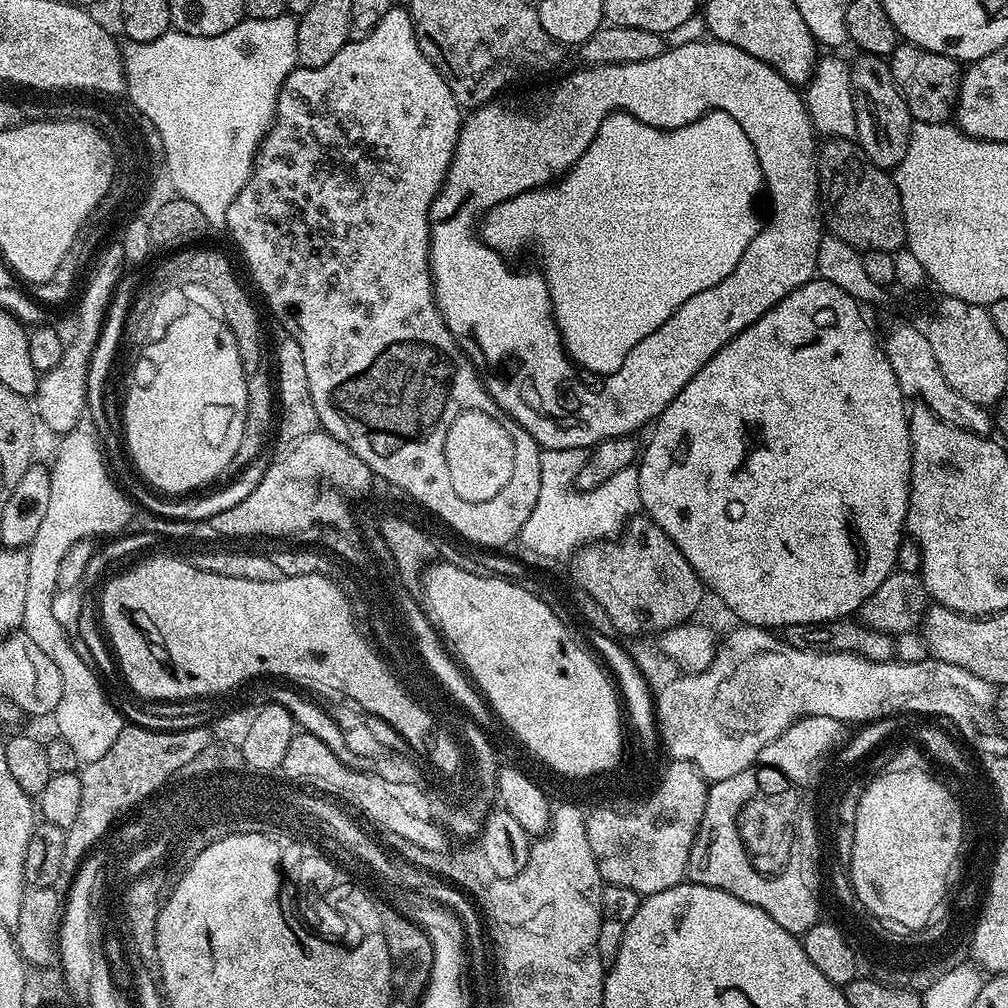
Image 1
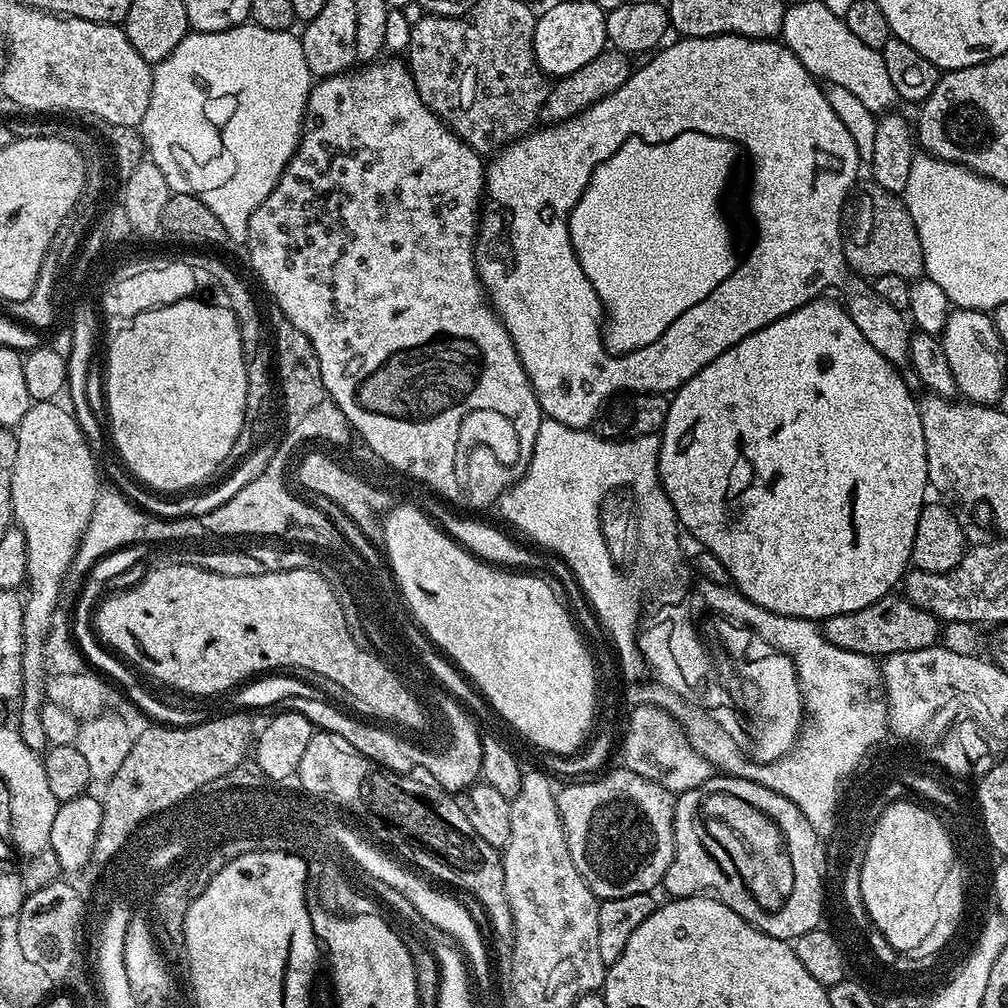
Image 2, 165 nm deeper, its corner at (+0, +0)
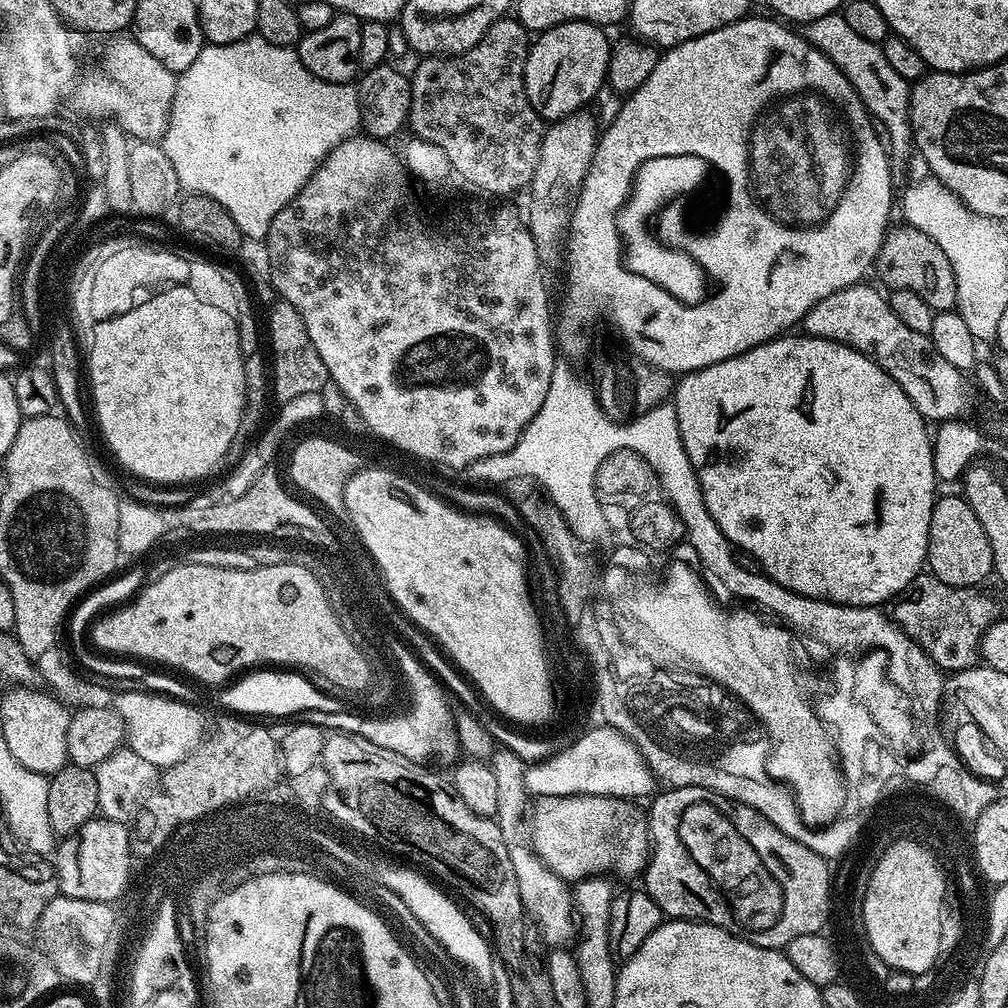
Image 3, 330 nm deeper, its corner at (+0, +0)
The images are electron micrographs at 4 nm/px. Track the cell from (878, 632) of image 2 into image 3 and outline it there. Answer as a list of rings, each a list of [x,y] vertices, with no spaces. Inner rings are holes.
[[[925,570],[914,577],[910,586],[902,590],[891,601],[890,619],[897,628],[909,637],[932,660],[937,669],[945,668],[948,674],[960,672],[963,668],[973,667],[977,663],[980,651],[980,639],[984,631],[997,619],[996,604],[988,597],[983,596],[976,588],[955,588],[946,586],[938,577]]]

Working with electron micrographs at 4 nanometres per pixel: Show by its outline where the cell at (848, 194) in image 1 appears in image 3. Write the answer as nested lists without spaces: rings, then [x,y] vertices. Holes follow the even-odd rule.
[[[907,222],[889,227],[884,233],[884,240],[876,255],[874,276],[875,272],[885,289],[914,290],[914,294],[920,295],[936,312],[950,312],[955,309],[956,283],[954,270],[950,270],[950,258],[942,254],[934,238],[922,234],[922,230],[913,228]]]

